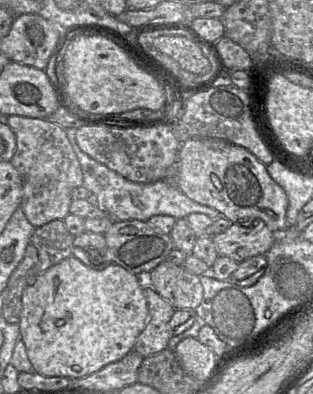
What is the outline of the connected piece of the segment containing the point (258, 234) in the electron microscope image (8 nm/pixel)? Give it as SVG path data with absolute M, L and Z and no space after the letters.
M239 224L213 237L213 242L221 256L227 256L238 263L246 259L265 255L278 239L278 234L267 226L253 229Z

